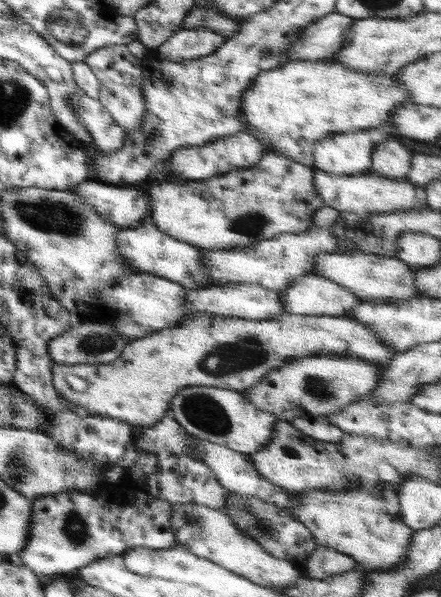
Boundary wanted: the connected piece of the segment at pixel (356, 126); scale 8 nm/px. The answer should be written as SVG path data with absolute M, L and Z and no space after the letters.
M290 60L283 67L262 72L256 76L251 88L242 95L243 130L249 131L264 147L266 152L287 156L297 163L314 168L312 153L315 143L332 134L391 127L400 106L412 103L412 94L391 75L364 73L333 61Z

